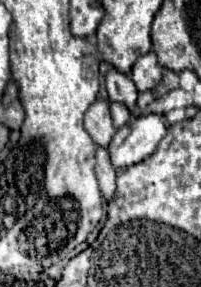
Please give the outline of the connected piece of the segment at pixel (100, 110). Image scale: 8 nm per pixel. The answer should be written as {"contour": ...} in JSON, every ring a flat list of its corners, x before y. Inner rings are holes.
{"contour":[[97,100,85,116,85,130,89,136,95,140,97,146,107,146,115,134,115,128,111,124,111,114,109,114,109,102]]}

